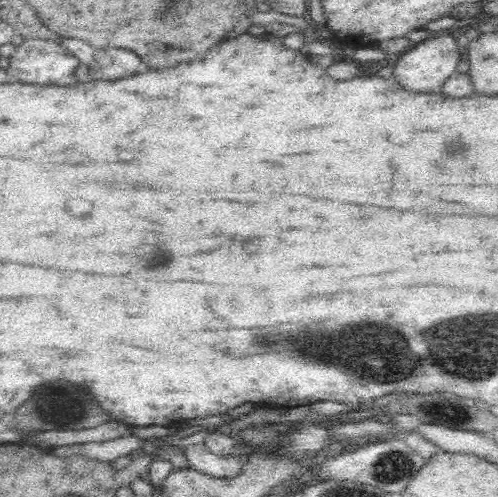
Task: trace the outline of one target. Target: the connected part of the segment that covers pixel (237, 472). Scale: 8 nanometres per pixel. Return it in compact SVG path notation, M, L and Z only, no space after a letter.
M192 440L184 449L189 468L213 477L231 479L240 476L243 471L242 462L237 456L221 457L208 452L203 442Z

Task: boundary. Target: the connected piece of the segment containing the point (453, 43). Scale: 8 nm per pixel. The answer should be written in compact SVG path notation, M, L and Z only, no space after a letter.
M437 33L412 44L406 52L397 55L393 76L399 79L408 90L439 92L446 79L456 72L460 60L464 58L463 47L459 45L454 35Z

